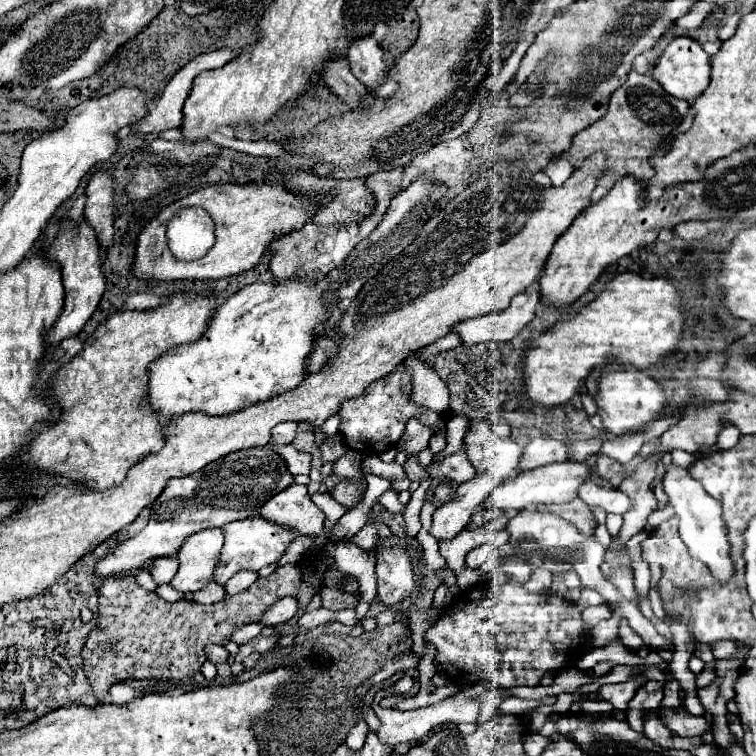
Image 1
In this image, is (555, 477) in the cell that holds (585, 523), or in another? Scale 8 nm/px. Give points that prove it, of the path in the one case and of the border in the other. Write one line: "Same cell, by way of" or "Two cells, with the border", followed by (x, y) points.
Two cells, with the border (534, 507), (541, 504), (567, 503), (573, 501), (578, 496)

